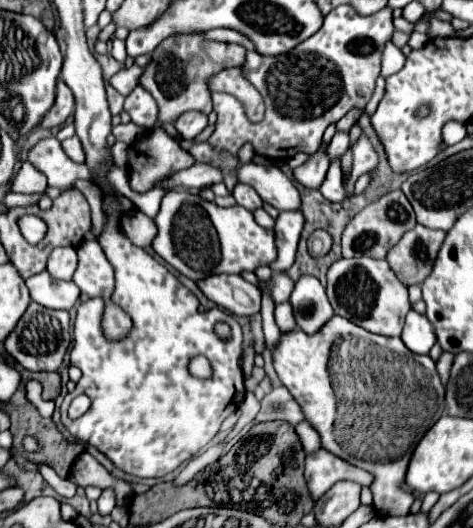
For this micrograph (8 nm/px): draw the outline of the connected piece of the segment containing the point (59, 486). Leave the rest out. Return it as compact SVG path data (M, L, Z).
M40 465L38 469L40 469L40 475L44 477L44 481L46 481L46 483L48 483L60 497L74 497L74 493L76 493L76 485L74 485L72 481L58 477L58 475L56 475L50 467L46 467L46 465Z

